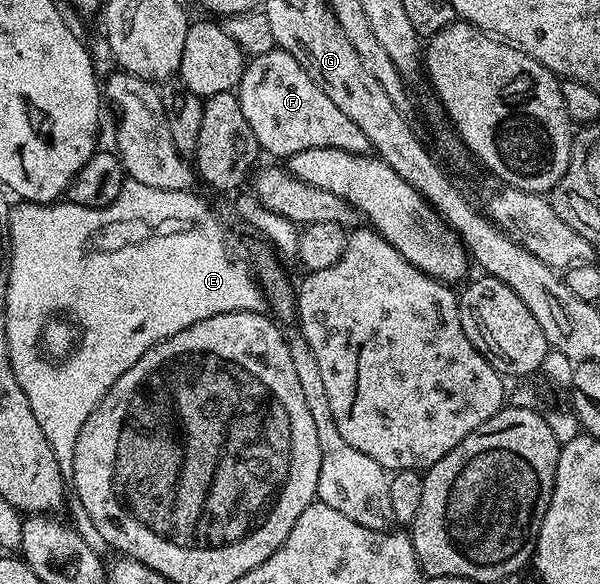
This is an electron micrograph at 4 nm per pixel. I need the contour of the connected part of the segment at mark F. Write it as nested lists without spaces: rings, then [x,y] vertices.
[[[280,48],[254,54],[245,63],[245,71],[235,91],[243,116],[255,132],[262,151],[288,156],[303,148],[339,148],[352,154],[368,154],[370,142],[363,131],[307,76],[303,64]]]

